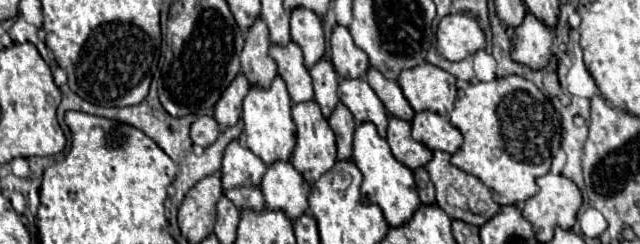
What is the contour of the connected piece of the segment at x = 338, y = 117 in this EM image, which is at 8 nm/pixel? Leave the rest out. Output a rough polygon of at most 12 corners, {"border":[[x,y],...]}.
{"border":[[343,102],[331,112],[337,158],[351,160],[355,118]]}

